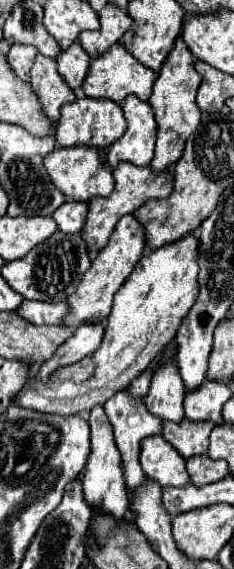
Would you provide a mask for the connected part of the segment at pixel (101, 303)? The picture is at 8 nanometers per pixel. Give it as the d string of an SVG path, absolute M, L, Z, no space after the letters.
M131 215L121 217L115 231L109 237L107 247L103 247L97 253L97 257L91 261L89 271L81 277L75 293L67 297L69 313L63 321L63 325L79 327L83 323L105 323L109 317L109 311L111 311L113 295L119 291L119 287L125 283L129 273L133 271L143 249L145 249L145 231L141 229L141 225Z

